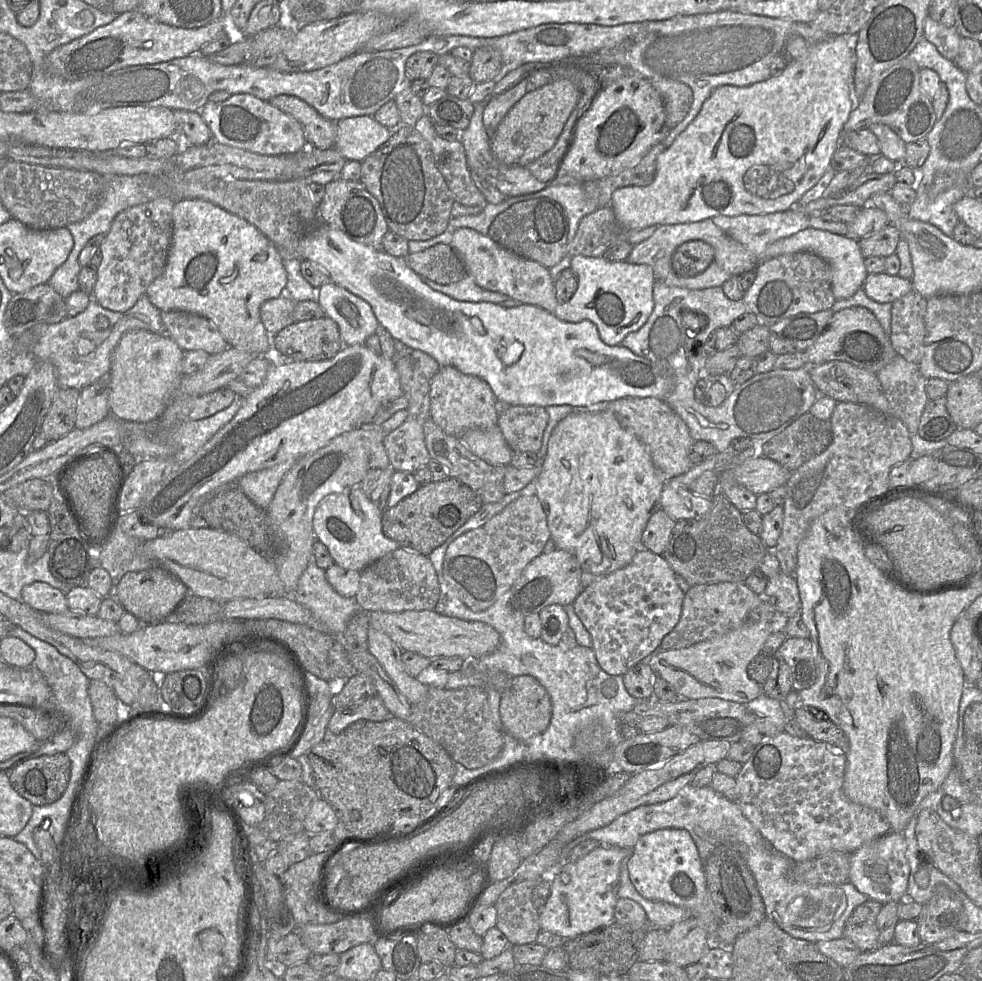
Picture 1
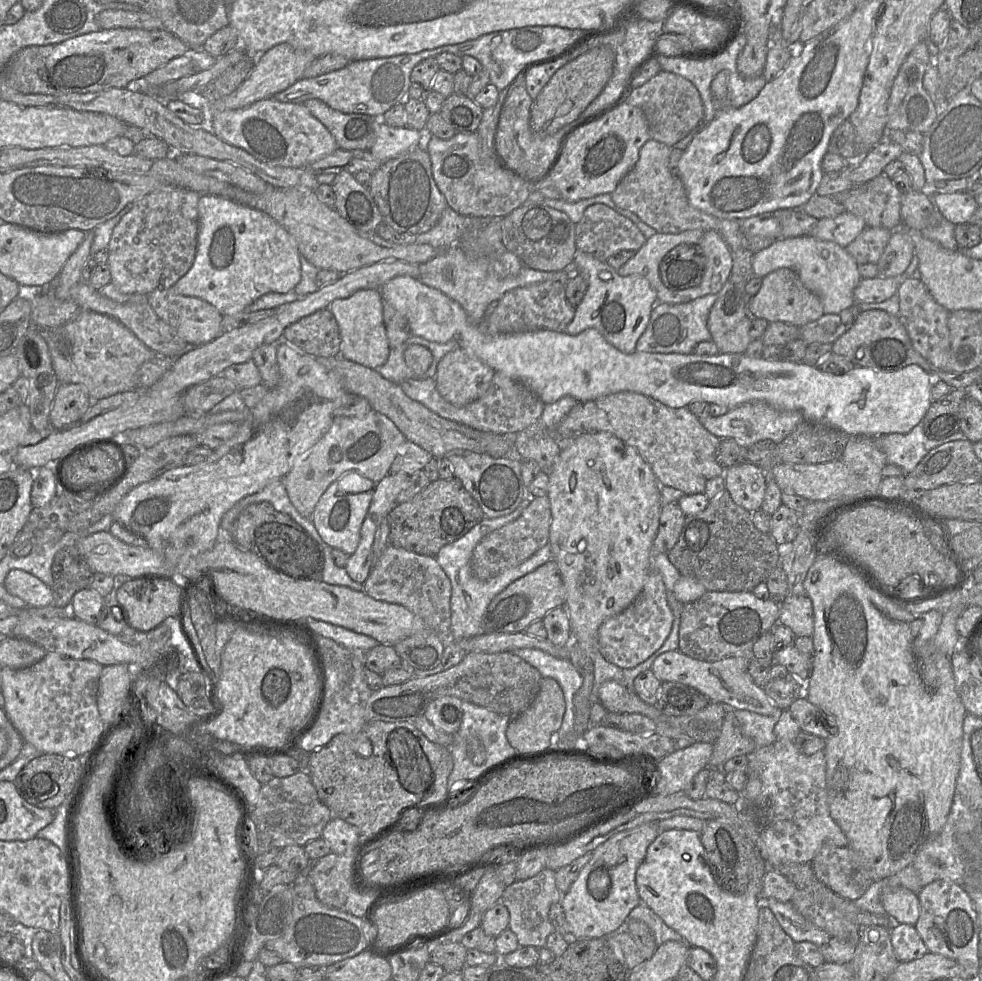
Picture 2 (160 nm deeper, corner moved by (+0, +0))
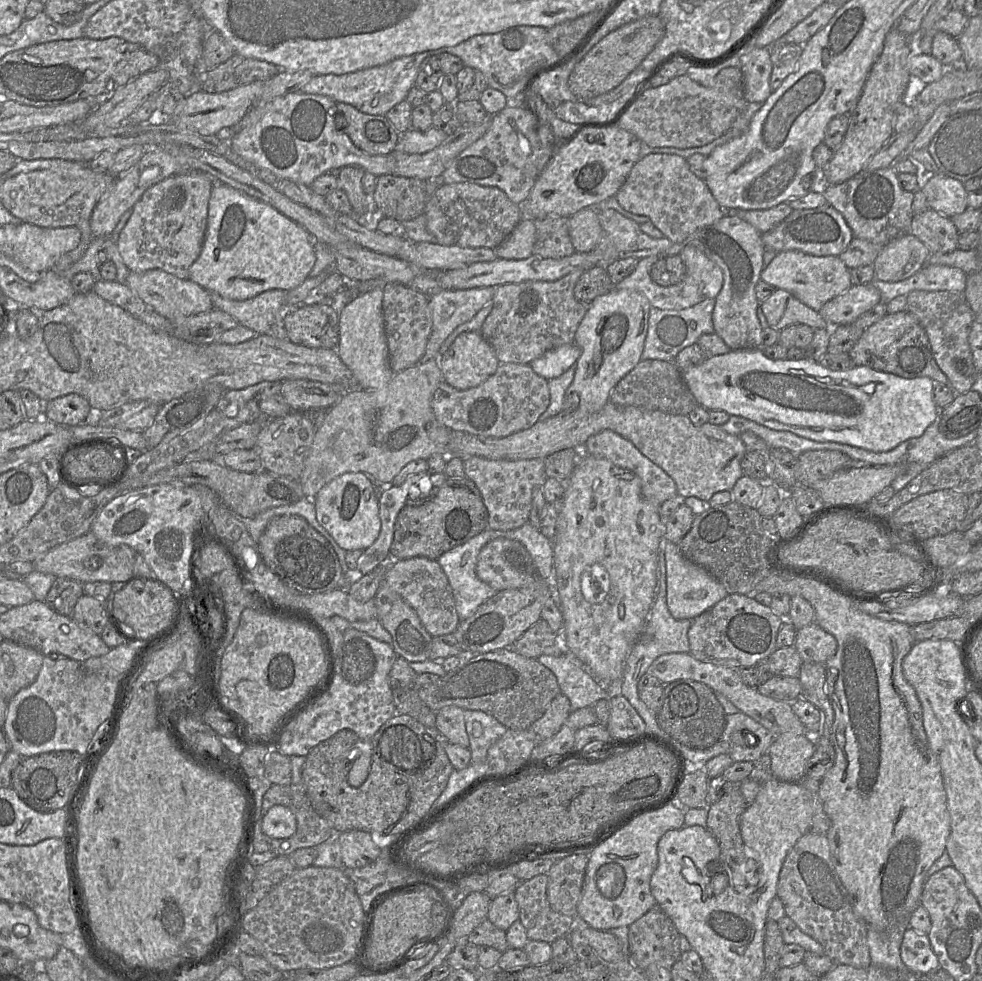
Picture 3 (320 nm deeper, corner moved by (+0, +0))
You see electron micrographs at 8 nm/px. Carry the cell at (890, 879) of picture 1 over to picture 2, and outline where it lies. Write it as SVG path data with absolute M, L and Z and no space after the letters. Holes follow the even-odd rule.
M895 887L882 896L887 914L898 923L915 925L920 915L918 894L904 887Z

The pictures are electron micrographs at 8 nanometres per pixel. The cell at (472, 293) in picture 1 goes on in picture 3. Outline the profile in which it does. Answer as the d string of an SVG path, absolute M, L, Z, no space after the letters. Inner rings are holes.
M498 286L464 290L442 290L429 296L432 328L425 353L419 363L440 358L441 345L460 325L470 321L493 301Z

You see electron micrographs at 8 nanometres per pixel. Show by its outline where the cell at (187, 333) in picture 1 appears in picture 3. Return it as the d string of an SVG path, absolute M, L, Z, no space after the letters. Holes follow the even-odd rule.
M151 269L145 272L130 272L126 285L146 305L168 320L183 319L201 314L213 309L212 298L207 290L189 279L180 279L160 269Z

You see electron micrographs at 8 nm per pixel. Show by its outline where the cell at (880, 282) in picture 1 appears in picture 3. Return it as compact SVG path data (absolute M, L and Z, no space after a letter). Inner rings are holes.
M872 283L852 285L846 292L828 301L819 313L829 327L851 325L880 301L880 291Z

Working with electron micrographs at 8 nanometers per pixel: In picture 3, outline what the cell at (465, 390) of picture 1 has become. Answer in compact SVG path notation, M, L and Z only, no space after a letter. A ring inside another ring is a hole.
M480 332L461 333L440 357L443 380L458 390L468 390L495 374L500 362Z

